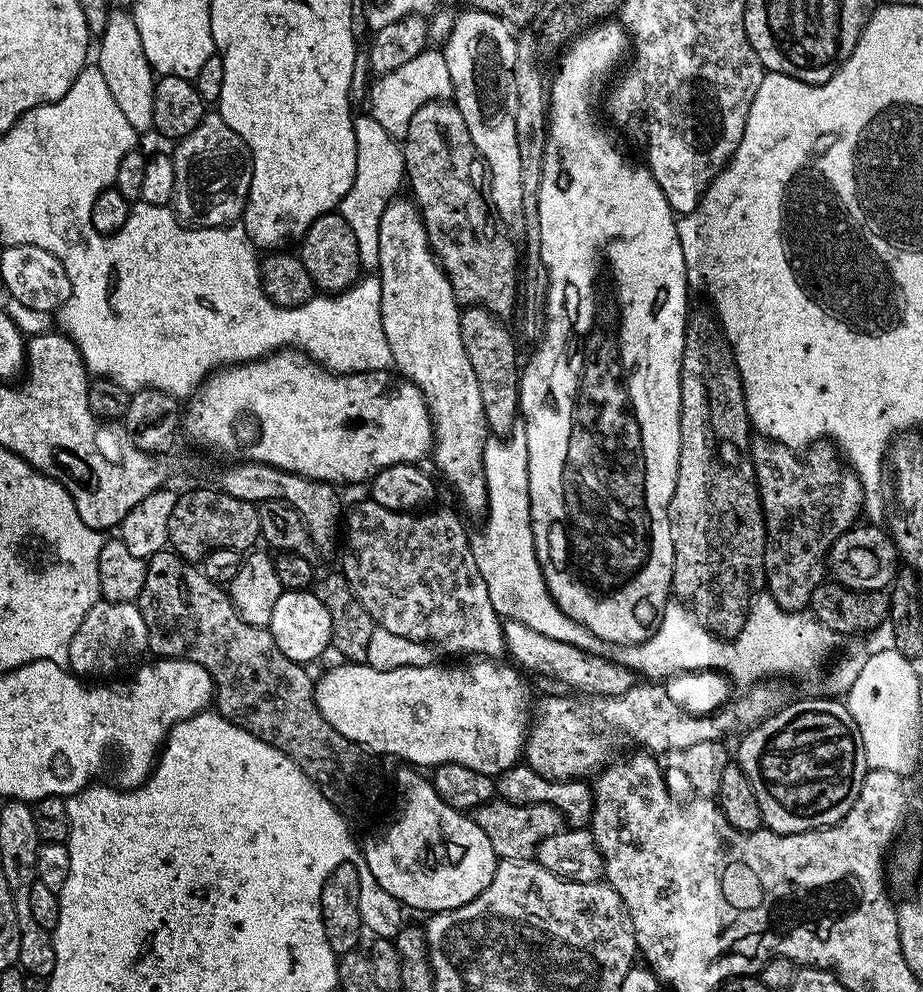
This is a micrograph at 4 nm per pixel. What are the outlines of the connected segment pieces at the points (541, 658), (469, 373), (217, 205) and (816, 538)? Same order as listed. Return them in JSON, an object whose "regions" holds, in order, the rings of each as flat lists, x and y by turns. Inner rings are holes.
{"regions":[[[504,620,503,628,507,655,512,655,511,663,519,666,525,673,537,672,540,676,553,676,568,687,565,689,575,690,586,696,624,696,626,690,637,683,637,673,625,664,616,663,615,659,608,657,607,660,607,655,595,656,586,650,578,650,578,646,546,638,546,634,538,634,538,630,530,630,530,626,517,620]],[[396,198,385,208,381,222,378,226,379,231,379,251,378,251,378,275,382,286,382,331,386,334,386,346,391,363,399,375,405,376,414,386,422,390,426,398,428,413,432,419,432,439,434,441,430,453,431,459,436,459,436,468,444,475,444,480,456,491,458,499,464,503,464,508,468,512,483,513,488,506,488,491,486,490,486,478,484,477,484,441,488,439,488,419,482,406,482,394,478,394,478,378,474,378,474,366,470,366,470,358,466,358,466,346,462,346,462,334,460,333,460,313,461,305,458,303,454,290,448,281,448,275,444,273,444,268,436,261,436,255,432,253,432,247,426,234,426,226,420,217,420,211,416,209,415,203,411,199]],[[205,111,202,122,198,122,198,126,190,130,190,134,183,136,175,148,176,152,171,153,174,164,174,190,170,204,177,217,185,225,194,228,223,228,226,224,239,221,243,217,244,207,248,201,252,155,246,142,242,142,242,138,238,138,238,134,234,134,230,126,226,126,219,111]],[[756,438,752,442,752,465,756,471,760,505,764,507,764,532,768,535,764,547,767,595,772,596,774,602,782,606,782,610,805,611,814,590,825,583,828,551,843,532,849,532,861,519,859,516,862,516,864,506,864,488,860,485,860,479,856,477,855,471,846,467,845,461,832,446,816,446,807,454,801,455,797,449,787,448,784,444]]]}

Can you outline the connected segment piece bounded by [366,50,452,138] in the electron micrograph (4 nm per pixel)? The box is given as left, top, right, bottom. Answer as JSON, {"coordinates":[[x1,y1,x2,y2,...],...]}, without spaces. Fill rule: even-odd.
{"coordinates":[[425,50,420,55,410,58,406,66,398,66,398,70,377,75,375,79,373,84,371,81,370,91,366,96,366,100,372,103,370,114,395,138,402,138,407,134,410,118,414,118,414,114,419,108,426,106,426,102,448,100,452,94,450,70,446,70,446,58,440,50]]}

